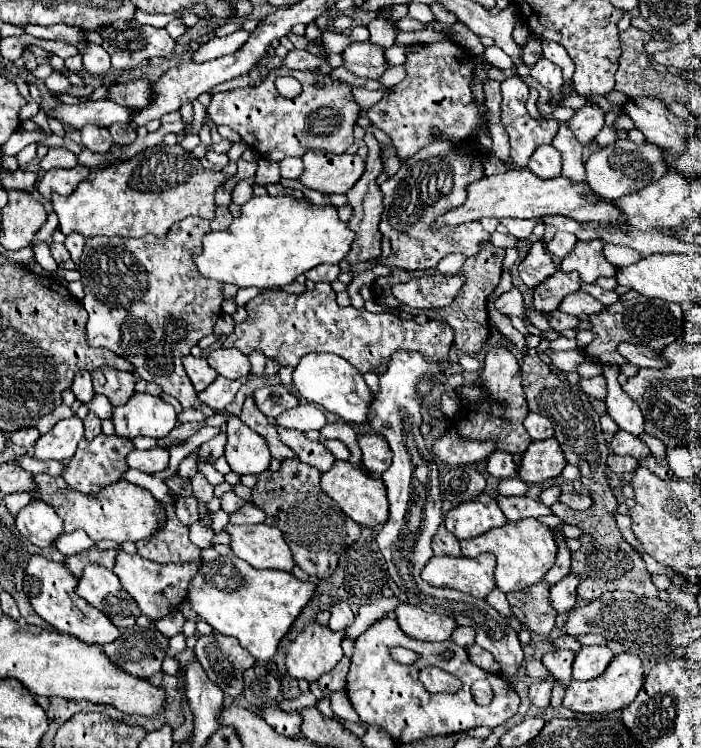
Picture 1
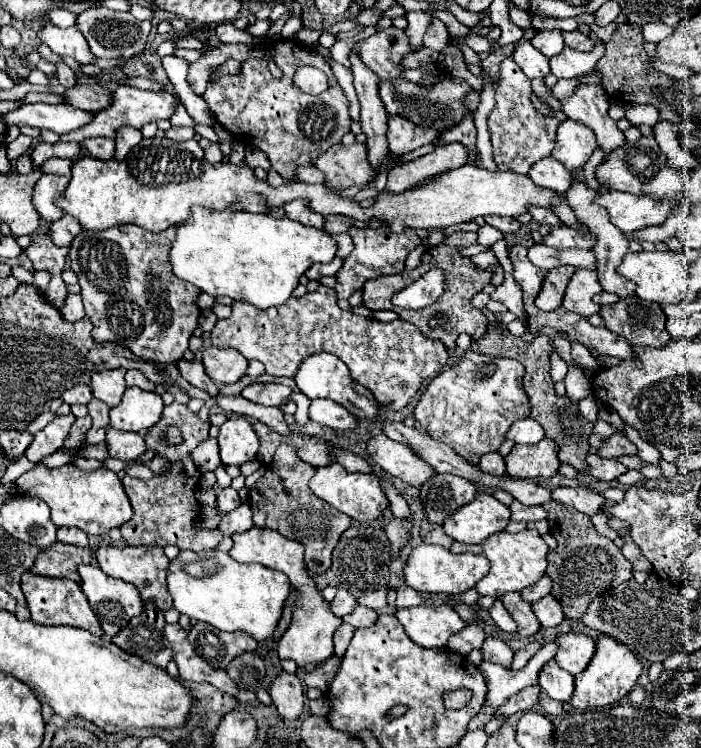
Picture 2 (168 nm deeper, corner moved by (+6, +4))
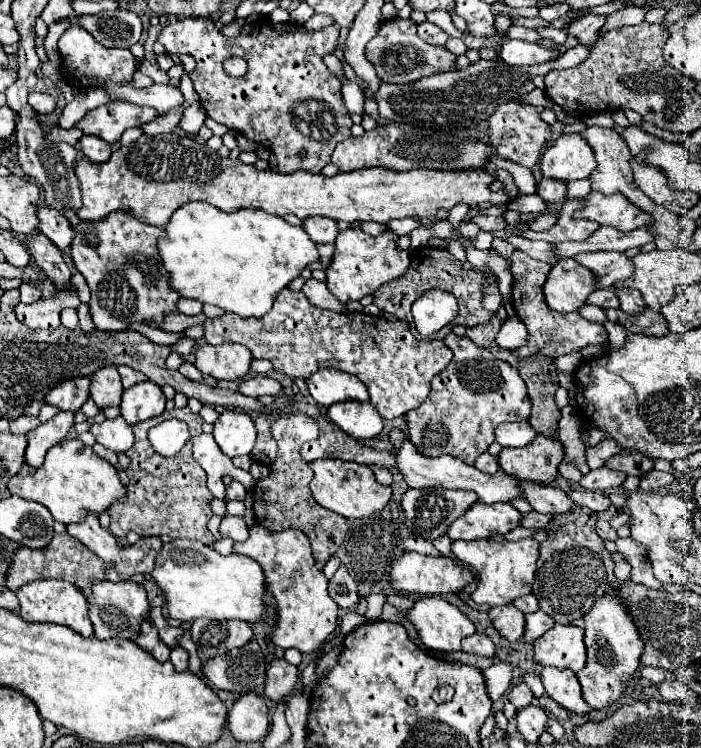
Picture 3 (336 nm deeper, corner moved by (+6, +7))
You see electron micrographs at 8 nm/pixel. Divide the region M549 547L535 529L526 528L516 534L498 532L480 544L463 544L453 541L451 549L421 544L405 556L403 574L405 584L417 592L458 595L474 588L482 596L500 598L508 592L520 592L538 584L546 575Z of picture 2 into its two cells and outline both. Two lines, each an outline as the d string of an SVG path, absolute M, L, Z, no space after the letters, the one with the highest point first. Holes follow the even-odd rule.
M526 528L526 530L516 532L516 534L503 530L487 537L480 544L463 544L453 541L450 552L453 552L453 554L470 553L485 556L490 563L490 570L487 576L477 582L474 589L482 596L500 598L507 595L508 592L521 593L523 589L538 584L542 576L546 575L548 566L546 559L549 549L537 530Z
M421 544L412 551L409 558L405 556L403 574L405 584L417 592L428 593L431 596L437 593L458 595L467 592L477 585L490 570L490 563L483 555L470 553L453 554L450 549L436 545Z

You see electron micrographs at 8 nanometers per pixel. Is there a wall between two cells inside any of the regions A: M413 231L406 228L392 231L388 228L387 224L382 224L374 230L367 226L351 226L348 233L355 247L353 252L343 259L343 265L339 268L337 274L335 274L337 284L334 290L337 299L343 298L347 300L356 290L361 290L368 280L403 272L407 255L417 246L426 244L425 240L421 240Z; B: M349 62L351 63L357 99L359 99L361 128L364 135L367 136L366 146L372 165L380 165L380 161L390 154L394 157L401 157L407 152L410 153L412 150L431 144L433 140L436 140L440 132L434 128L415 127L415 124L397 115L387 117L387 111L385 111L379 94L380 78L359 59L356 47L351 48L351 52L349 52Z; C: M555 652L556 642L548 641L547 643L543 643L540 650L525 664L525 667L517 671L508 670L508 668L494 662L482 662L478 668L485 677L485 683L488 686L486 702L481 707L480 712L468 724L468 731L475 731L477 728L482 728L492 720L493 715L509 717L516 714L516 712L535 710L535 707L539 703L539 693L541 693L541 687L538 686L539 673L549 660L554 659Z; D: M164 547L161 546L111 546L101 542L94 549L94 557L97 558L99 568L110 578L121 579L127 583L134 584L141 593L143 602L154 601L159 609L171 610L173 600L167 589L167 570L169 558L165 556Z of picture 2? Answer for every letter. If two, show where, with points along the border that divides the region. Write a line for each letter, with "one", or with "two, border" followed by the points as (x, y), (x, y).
A: one
B: two, border (388, 117), (385, 136), (388, 150), (391, 153)
C: two, border (537, 685), (528, 685), (514, 692), (495, 711), (496, 714)
D: one

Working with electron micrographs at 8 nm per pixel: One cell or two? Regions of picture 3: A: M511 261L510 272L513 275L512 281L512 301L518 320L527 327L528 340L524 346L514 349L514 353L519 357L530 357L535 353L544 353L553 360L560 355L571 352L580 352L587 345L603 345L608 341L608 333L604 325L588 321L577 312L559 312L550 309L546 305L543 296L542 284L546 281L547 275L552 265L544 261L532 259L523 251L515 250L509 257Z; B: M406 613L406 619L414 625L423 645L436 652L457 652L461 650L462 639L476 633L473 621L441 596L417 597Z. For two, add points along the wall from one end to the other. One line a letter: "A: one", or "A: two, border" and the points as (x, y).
A: one
B: one

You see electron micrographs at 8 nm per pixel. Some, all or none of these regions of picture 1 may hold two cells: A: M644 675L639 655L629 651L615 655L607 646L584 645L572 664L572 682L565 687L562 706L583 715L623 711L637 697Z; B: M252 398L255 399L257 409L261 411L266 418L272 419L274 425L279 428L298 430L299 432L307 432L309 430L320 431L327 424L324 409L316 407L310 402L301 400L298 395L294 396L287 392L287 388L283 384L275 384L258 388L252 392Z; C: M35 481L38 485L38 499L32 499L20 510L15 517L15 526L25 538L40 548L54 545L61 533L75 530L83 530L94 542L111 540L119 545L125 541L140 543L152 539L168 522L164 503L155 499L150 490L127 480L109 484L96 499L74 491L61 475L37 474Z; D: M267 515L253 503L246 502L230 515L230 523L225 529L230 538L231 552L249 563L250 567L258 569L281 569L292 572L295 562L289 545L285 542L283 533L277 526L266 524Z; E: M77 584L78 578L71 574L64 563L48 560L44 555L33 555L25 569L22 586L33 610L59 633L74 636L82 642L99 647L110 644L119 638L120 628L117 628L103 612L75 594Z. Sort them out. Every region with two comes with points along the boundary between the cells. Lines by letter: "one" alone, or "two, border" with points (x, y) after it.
A: two, border (615, 655), (608, 666), (596, 677), (585, 680), (572, 679)
B: two, border (301, 400), (294, 407), (279, 413), (272, 419)
C: two, border (38, 499), (45, 501), (54, 510), (62, 521), (64, 531)
D: two, border (264, 522), (253, 524), (230, 523)
E: one

